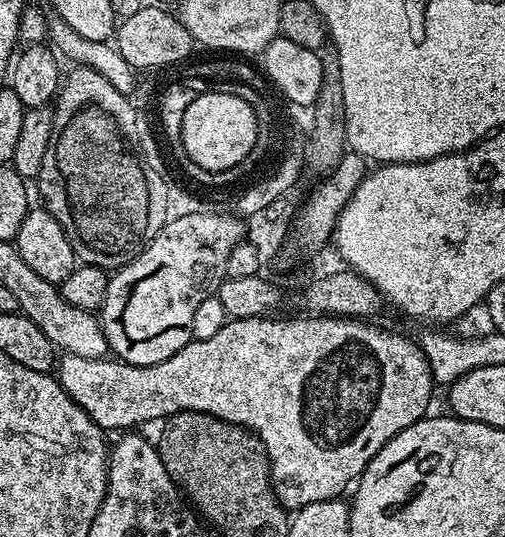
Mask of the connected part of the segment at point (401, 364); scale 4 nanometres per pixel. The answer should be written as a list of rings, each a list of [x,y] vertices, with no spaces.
[[[269,315],[251,318],[239,318],[237,320],[229,319],[225,325],[210,338],[199,338],[191,340],[184,345],[171,359],[163,359],[163,363],[154,365],[129,365],[120,359],[110,359],[108,356],[87,359],[83,355],[74,353],[65,353],[64,356],[56,362],[55,376],[58,383],[71,395],[71,399],[95,423],[100,429],[112,431],[112,429],[121,429],[117,431],[129,431],[134,427],[141,427],[144,421],[157,421],[168,418],[174,413],[182,413],[190,409],[206,413],[212,417],[217,417],[221,421],[226,421],[232,425],[242,425],[244,429],[249,429],[263,443],[263,447],[269,456],[269,477],[273,480],[273,490],[280,499],[286,510],[296,511],[307,507],[311,503],[320,501],[331,501],[342,496],[341,492],[345,488],[356,482],[361,473],[371,463],[371,459],[380,451],[388,441],[399,431],[411,427],[411,423],[420,421],[422,417],[430,412],[429,400],[433,397],[435,382],[432,372],[428,367],[428,360],[416,340],[404,337],[401,333],[388,333],[385,329],[376,329],[368,320],[354,319],[342,316],[326,315],[295,315],[299,317],[285,317],[282,321],[272,321],[274,318]]]

